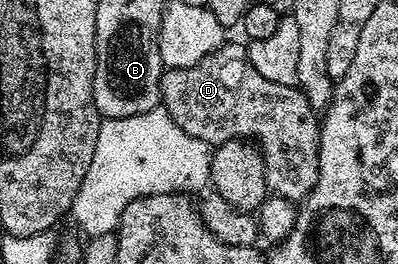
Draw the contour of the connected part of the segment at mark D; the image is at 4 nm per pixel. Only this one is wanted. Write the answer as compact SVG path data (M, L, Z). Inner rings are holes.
M232 42L216 48L210 56L203 58L190 68L171 68L161 74L161 104L171 118L192 138L202 139L210 146L228 140L248 140L261 150L265 159L265 186L274 196L300 202L315 186L319 178L319 134L321 125L318 113L307 102L301 89L296 86L279 86L270 82L251 66L248 51Z

